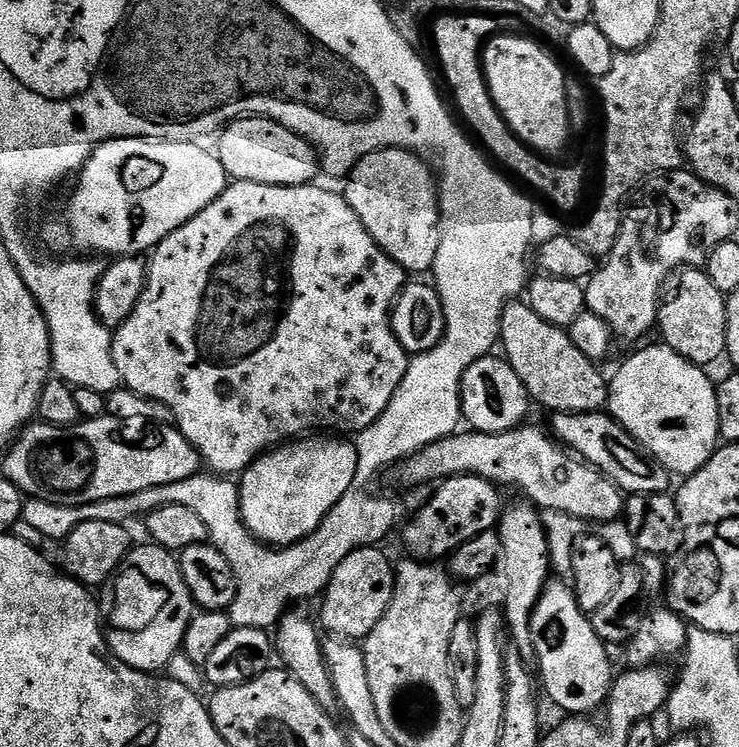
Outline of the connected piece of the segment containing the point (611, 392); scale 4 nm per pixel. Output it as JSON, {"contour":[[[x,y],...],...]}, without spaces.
{"contour":[[[663,342],[655,343],[641,352],[634,353],[613,376],[610,376],[606,412],[669,474],[687,478],[702,470],[702,466],[706,466],[706,462],[716,453],[721,443],[716,384],[704,373],[707,371],[701,365],[691,364],[686,358],[682,358],[682,354],[670,350]]]}

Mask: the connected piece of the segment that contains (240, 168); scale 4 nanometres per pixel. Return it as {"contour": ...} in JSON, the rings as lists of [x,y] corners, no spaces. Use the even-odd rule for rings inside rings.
{"contour":[[[245,116],[232,121],[227,128],[219,133],[220,148],[218,155],[226,174],[233,181],[245,180],[259,184],[277,184],[278,186],[294,186],[310,184],[317,179],[318,153],[307,140],[303,140],[296,132],[282,126],[277,120],[265,120],[262,116]]]}

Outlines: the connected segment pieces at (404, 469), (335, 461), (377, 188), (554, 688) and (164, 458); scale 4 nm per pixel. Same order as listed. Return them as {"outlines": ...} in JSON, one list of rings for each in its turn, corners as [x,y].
{"outlines":[[[[521,426],[512,428],[509,432],[477,432],[475,430],[460,430],[450,436],[444,436],[438,442],[418,450],[406,460],[401,460],[395,469],[396,480],[407,490],[416,490],[420,484],[432,484],[443,481],[449,476],[477,476],[486,478],[491,484],[505,486],[513,484],[521,488],[527,498],[537,509],[550,512],[565,512],[574,518],[585,522],[616,522],[621,519],[626,503],[625,493],[621,492],[613,480],[603,476],[590,464],[577,458],[569,449],[561,446],[547,431],[540,428]]],[[[296,438],[285,442],[264,455],[256,457],[249,468],[244,469],[238,480],[238,507],[240,521],[245,524],[260,541],[269,546],[287,546],[305,540],[318,525],[324,521],[326,514],[356,482],[358,454],[356,445],[348,438]]],[[[385,148],[382,152],[372,152],[363,156],[356,167],[348,173],[346,183],[342,188],[342,195],[348,205],[354,210],[370,234],[370,238],[378,244],[405,273],[431,273],[434,258],[438,254],[440,241],[440,201],[438,199],[438,184],[434,179],[434,172],[423,164],[421,157],[406,148]]],[[[556,578],[548,582],[544,592],[532,614],[532,636],[536,651],[535,667],[540,667],[538,680],[542,685],[542,692],[549,696],[564,714],[587,717],[596,707],[603,705],[608,698],[608,691],[612,688],[614,671],[612,660],[608,657],[606,641],[596,633],[596,624],[591,620],[589,613],[582,611],[576,605],[575,591],[563,579]]],[[[107,414],[97,420],[81,419],[68,428],[33,422],[23,429],[3,453],[2,475],[18,486],[25,497],[45,500],[62,506],[82,506],[119,496],[129,496],[138,490],[182,482],[201,471],[202,461],[194,446],[172,424],[154,424],[151,420],[130,418],[119,420]]]]}

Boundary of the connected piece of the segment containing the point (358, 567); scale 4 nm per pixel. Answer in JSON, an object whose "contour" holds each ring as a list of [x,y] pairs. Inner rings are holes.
{"contour":[[[376,546],[354,550],[346,554],[338,570],[334,570],[332,580],[322,596],[325,624],[323,627],[328,627],[333,637],[360,642],[371,634],[378,622],[382,622],[392,601],[396,574],[393,561],[388,561],[387,554],[379,552],[380,550]]]}

